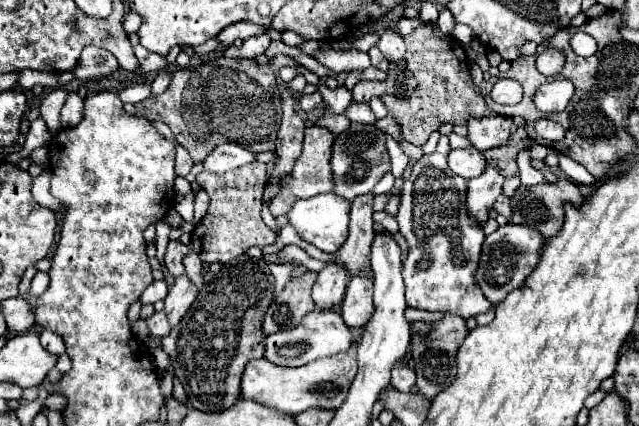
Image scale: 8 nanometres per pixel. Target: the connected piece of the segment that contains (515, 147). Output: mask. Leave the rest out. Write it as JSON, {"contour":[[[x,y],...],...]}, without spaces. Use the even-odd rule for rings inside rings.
{"contour":[[[519,127],[518,132],[512,136],[512,142],[508,146],[498,146],[498,148],[486,150],[484,156],[486,156],[488,164],[496,166],[504,178],[518,176],[516,156],[521,150],[531,148],[530,144],[525,140],[526,137],[528,137],[526,130]]]}

